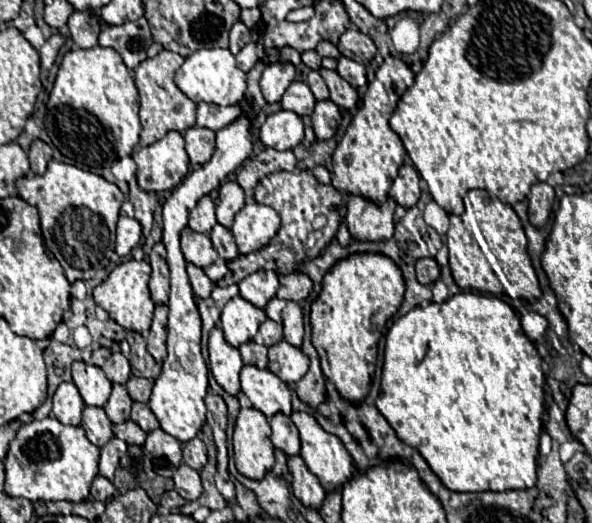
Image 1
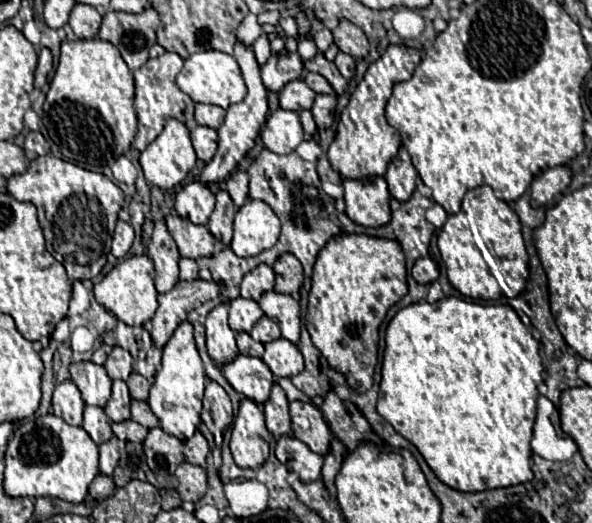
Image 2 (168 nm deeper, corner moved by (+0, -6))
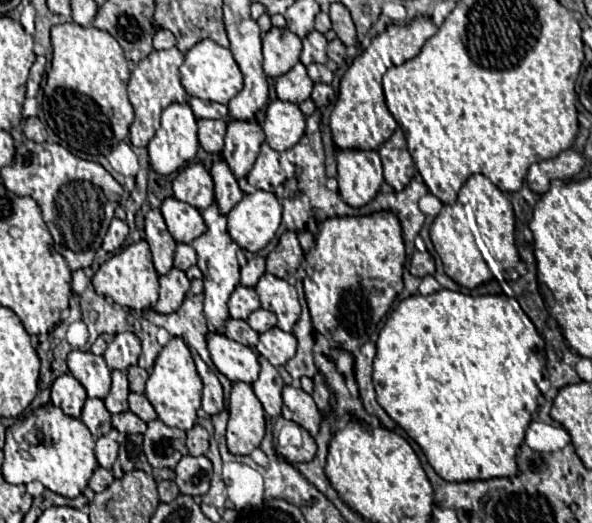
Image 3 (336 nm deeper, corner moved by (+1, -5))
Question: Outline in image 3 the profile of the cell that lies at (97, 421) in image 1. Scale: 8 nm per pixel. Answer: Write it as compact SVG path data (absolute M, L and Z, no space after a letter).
M87 398L83 412L81 412L81 422L91 430L93 438L101 438L103 434L111 432L111 414L105 408L103 400L99 398Z

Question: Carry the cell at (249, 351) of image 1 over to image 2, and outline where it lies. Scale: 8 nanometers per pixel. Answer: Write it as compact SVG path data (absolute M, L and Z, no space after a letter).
M240 331L236 333L236 345L238 345L238 351L242 355L256 355L256 357L262 357L264 353L264 345L260 341L254 341L248 333Z

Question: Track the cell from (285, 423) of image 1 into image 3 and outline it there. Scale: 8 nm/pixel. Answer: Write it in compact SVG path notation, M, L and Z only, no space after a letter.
M259 356L259 364L261 364L261 374L259 380L253 384L253 390L263 404L267 418L277 418L281 416L281 408L283 408L281 392L285 382L277 372L277 368L273 368L263 356Z

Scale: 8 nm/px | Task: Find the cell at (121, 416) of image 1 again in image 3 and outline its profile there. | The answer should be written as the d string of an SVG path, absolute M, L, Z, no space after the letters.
M113 370L113 384L111 384L111 390L107 394L107 398L103 400L107 410L111 414L121 414L121 412L127 412L129 410L129 404L127 404L127 396L129 396L129 384L127 384L127 376L119 370Z

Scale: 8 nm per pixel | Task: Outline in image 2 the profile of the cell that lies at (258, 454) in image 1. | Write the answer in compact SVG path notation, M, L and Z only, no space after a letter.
M242 399L230 437L230 451L236 465L250 469L260 467L260 463L268 459L270 439L272 435L266 429L262 407L252 399Z

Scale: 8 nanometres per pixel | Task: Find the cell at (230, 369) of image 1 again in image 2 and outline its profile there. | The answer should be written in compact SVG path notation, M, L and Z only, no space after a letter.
M230 303L216 305L206 317L208 353L216 361L216 365L228 363L228 359L234 359L238 353L238 347L234 341L236 333L228 325L228 305Z

